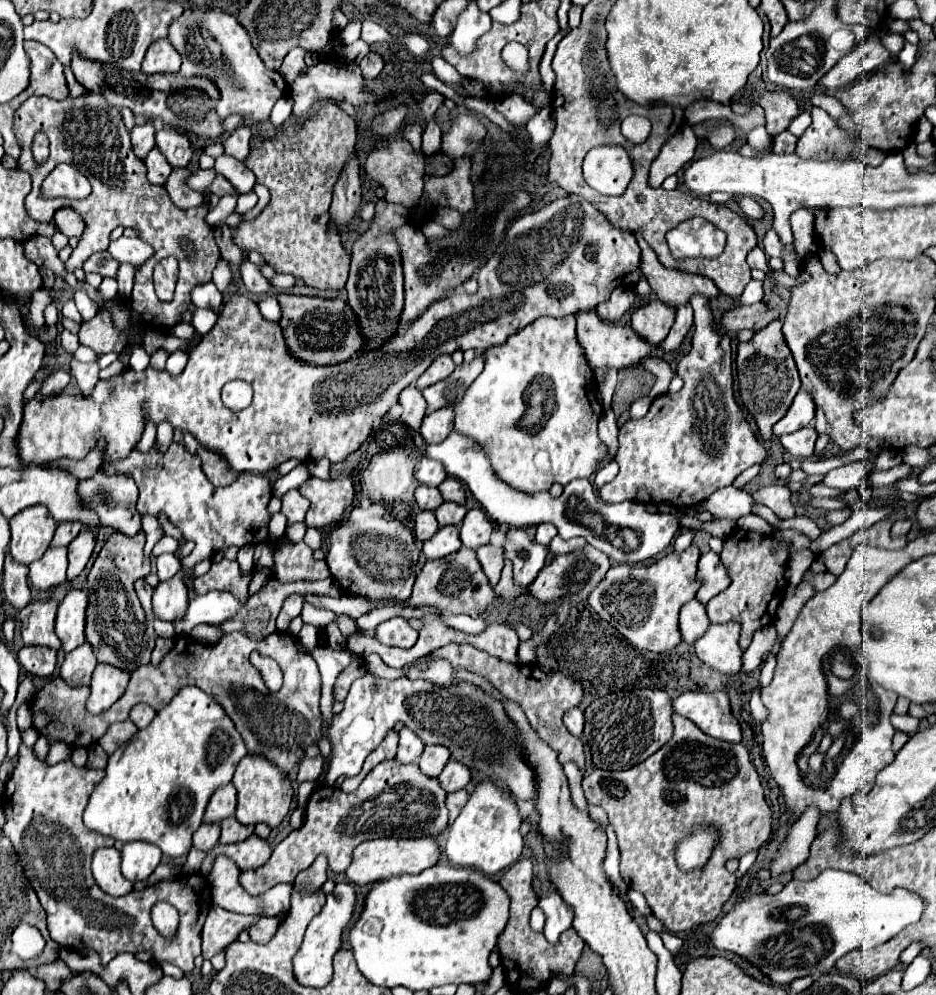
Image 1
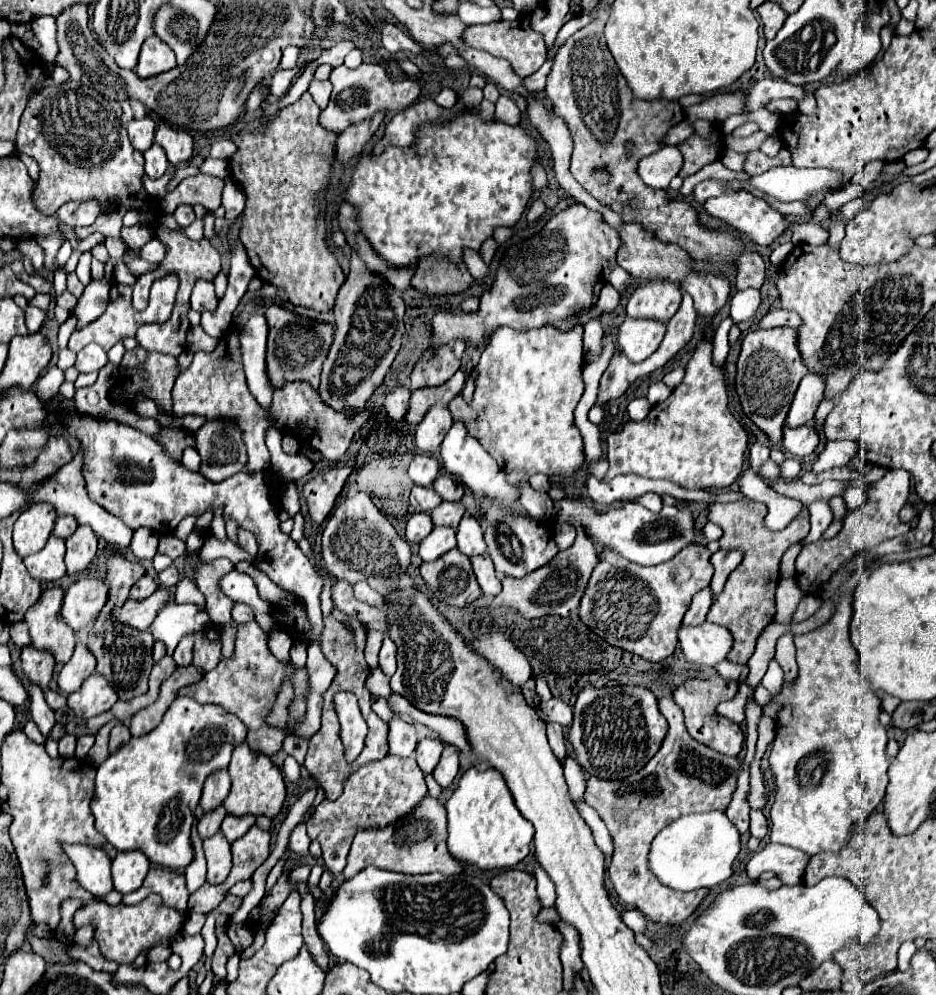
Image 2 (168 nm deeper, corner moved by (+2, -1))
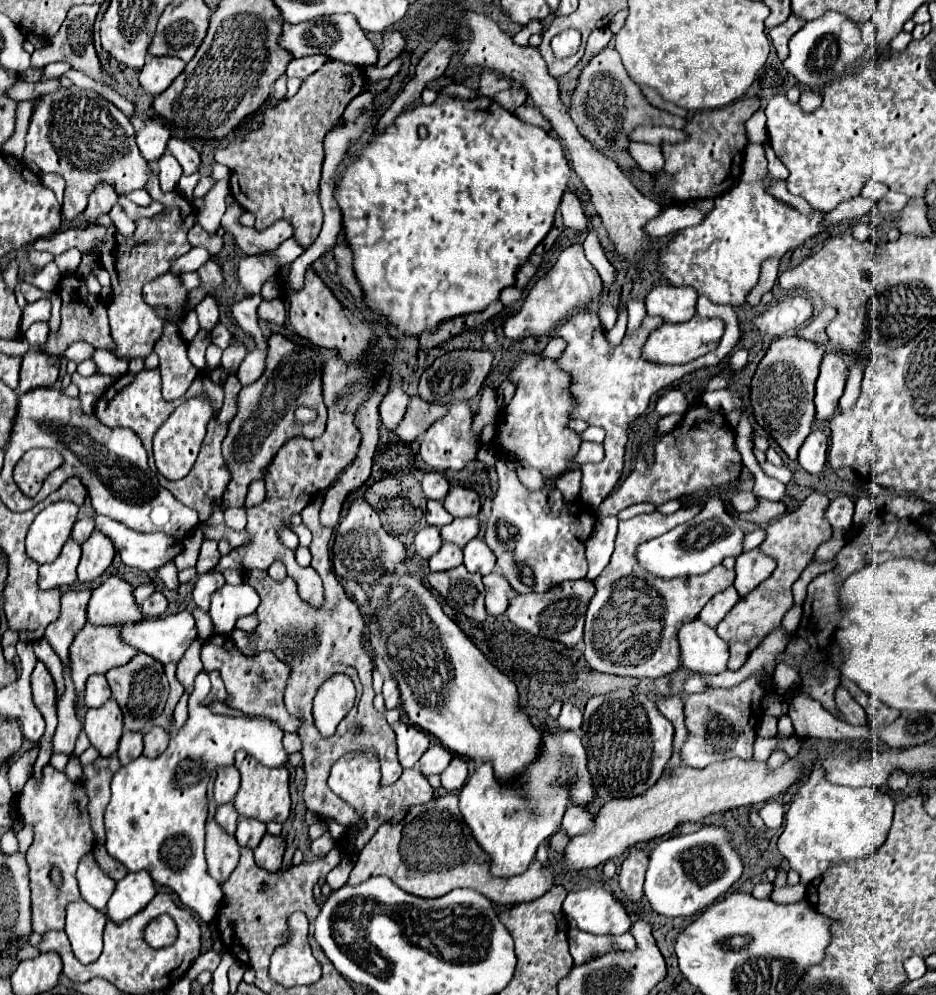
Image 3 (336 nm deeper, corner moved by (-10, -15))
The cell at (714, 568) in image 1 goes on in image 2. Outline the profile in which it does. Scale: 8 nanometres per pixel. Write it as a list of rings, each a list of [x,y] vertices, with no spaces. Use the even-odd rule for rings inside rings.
[[[719,550],[711,556],[711,564],[715,568],[715,574],[713,574],[713,580],[711,580],[709,588],[711,588],[713,596],[717,596],[723,590],[729,574],[739,566],[739,562],[741,562],[741,552],[737,552],[737,550],[733,550],[733,552]]]

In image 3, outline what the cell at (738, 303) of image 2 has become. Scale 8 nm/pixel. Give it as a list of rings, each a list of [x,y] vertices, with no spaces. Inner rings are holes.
[[[745,350],[733,352],[733,356],[731,356],[731,360],[729,360],[729,368],[731,368],[733,372],[741,372],[745,366],[747,366],[747,352],[745,352]]]

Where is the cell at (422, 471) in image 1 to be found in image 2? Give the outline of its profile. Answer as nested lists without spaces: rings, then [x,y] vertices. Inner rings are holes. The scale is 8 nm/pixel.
[[[419,454],[413,458],[409,466],[409,478],[419,486],[431,486],[433,480],[439,476],[439,460],[429,454]]]

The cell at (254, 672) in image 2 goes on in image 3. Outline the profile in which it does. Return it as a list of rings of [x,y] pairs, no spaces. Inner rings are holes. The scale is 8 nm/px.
[[[233,630],[233,632],[231,632],[231,638],[233,638],[235,646],[237,646],[241,652],[245,652],[249,640],[255,638],[255,636],[251,636],[251,634],[247,634],[247,632],[241,632],[241,630]]]

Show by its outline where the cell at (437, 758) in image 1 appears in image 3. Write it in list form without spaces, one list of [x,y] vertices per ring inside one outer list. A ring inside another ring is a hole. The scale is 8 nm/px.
[[[433,744],[421,758],[419,758],[419,766],[421,766],[421,772],[423,774],[441,774],[449,762],[451,762],[453,754],[443,748],[441,744]]]

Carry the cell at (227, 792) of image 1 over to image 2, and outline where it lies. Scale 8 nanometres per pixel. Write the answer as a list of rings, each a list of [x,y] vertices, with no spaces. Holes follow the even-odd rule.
[[[227,770],[213,772],[205,780],[205,788],[203,788],[203,796],[201,796],[199,804],[205,812],[211,812],[211,810],[215,810],[223,804],[227,794],[229,794],[229,774],[227,774]]]

